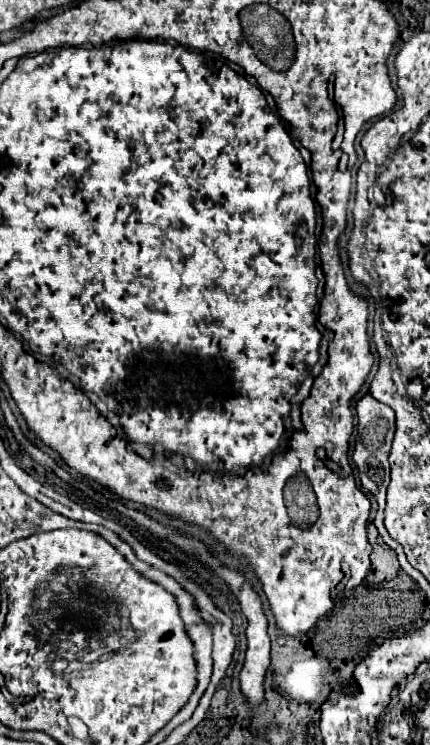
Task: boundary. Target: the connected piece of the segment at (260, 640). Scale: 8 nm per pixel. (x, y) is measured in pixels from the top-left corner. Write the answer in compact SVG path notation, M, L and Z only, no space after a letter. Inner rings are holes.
M244 582L242 586L240 604L248 620L248 628L246 628L248 650L238 680L248 706L254 708L264 702L264 678L270 664L270 638L266 634L268 620L262 612L262 602L258 594L252 590L248 582Z

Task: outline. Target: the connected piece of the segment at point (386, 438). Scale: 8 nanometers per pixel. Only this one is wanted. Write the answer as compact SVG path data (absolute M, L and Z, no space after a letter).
M366 394L356 404L356 412L358 412L358 436L356 436L356 448L354 448L354 462L358 466L362 486L366 490L370 490L376 496L376 500L378 500L378 514L376 514L374 526L378 528L380 536L386 538L388 530L384 526L384 508L386 508L386 488L390 484L388 456L390 456L390 450L392 450L392 438L394 438L394 432L396 432L396 420L394 420L392 408L382 404L380 400L376 400L370 394Z

